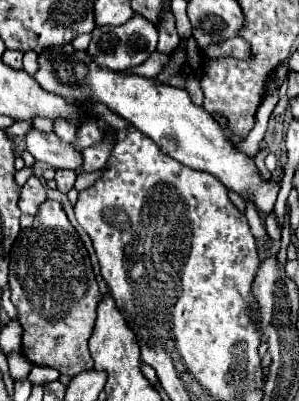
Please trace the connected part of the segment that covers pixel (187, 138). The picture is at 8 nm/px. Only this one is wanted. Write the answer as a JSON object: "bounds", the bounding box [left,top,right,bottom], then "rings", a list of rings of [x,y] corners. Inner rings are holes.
{"bounds":[35,45,279,215],"rings":[[[71,45],[41,53],[39,65],[41,67],[35,73],[35,81],[49,93],[61,95],[67,101],[93,99],[107,105],[111,111],[119,113],[139,131],[149,135],[165,155],[177,159],[187,167],[213,173],[229,191],[235,191],[243,199],[249,199],[259,213],[269,215],[273,211],[279,183],[263,179],[253,157],[229,143],[219,123],[203,107],[193,105],[185,89],[155,85],[153,79],[137,75],[121,75],[109,73],[109,69],[95,69],[95,65],[91,65],[91,57],[87,57],[85,51],[73,51]]]}

